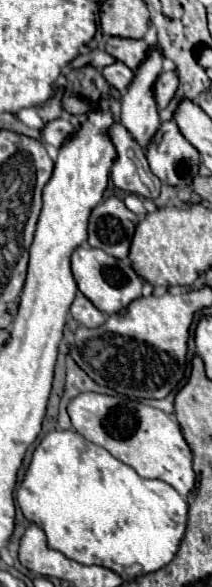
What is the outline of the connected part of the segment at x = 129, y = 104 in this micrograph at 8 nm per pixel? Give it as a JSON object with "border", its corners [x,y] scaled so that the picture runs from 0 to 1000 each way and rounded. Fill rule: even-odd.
{"border":[[[712,83],[703,97],[637,121],[637,135],[571,169],[571,213],[627,230],[627,237],[646,237],[675,254],[703,250],[703,237],[722,237],[741,216],[759,213],[759,203],[741,196],[741,175],[722,165],[722,141],[759,124],[759,107],[759,87]]]}

